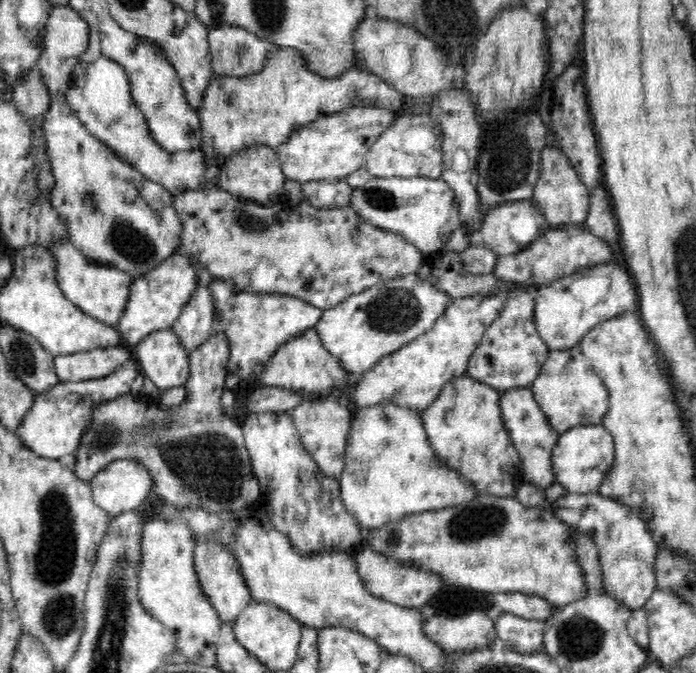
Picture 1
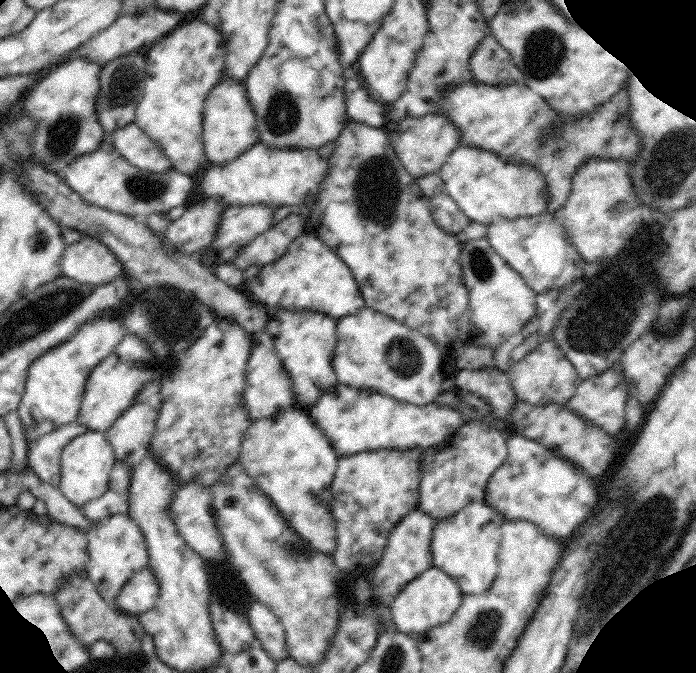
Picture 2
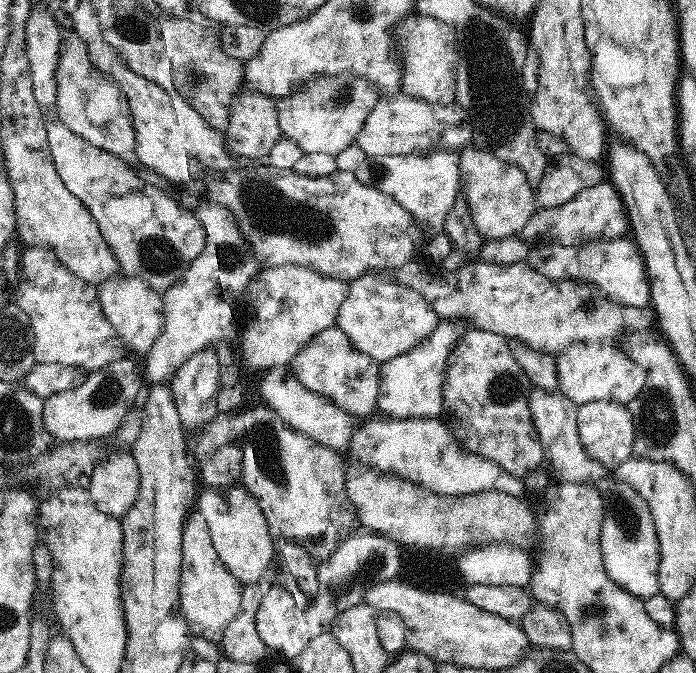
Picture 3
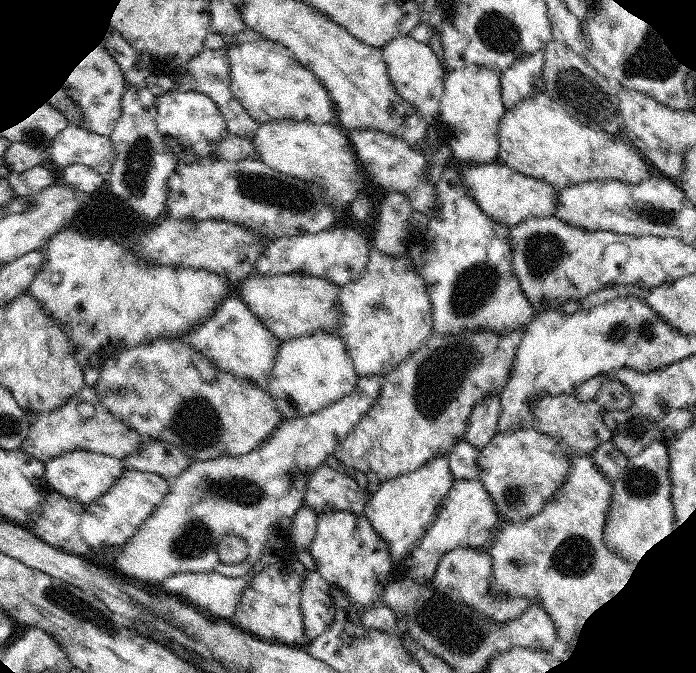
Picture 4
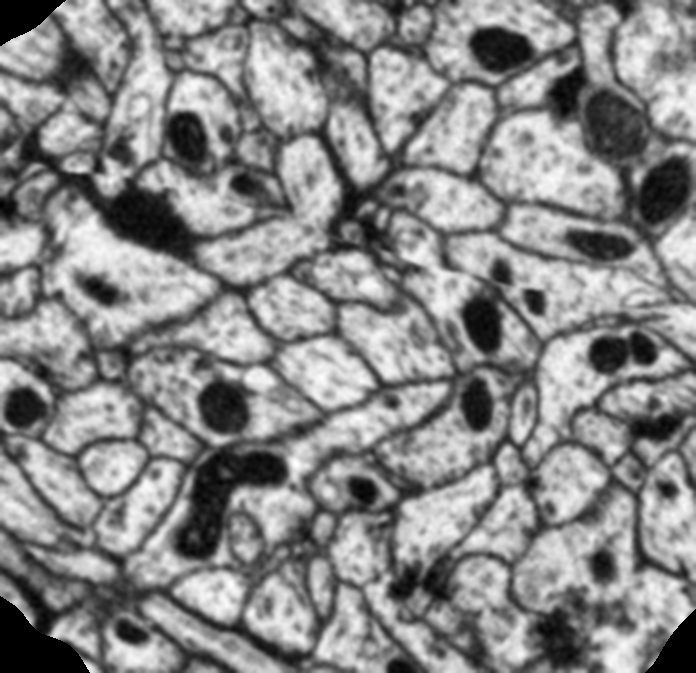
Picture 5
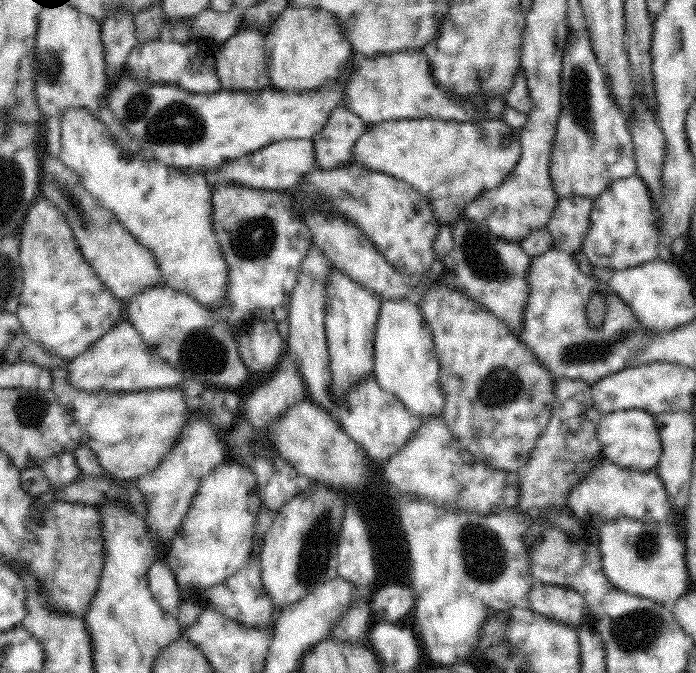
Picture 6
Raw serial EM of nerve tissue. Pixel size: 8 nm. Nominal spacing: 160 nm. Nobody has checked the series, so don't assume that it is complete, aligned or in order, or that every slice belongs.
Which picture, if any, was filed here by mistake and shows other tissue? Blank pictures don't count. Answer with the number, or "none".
none

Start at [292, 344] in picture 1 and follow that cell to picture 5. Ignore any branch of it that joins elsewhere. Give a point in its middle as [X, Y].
[287, 309]

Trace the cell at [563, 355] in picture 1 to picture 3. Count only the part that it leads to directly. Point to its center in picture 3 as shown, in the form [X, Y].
[596, 371]

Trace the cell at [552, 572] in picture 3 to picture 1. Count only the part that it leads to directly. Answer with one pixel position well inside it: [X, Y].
[590, 640]

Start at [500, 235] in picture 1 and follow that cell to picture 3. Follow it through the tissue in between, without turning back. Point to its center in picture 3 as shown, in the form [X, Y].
[500, 199]

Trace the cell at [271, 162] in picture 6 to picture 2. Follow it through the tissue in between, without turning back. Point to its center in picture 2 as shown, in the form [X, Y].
[447, 215]

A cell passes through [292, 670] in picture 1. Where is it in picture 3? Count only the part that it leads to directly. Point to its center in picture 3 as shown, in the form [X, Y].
[301, 565]

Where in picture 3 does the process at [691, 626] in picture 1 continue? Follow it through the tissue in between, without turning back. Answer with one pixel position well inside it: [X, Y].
[672, 495]

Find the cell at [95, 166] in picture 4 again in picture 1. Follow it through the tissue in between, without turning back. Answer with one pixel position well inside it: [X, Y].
[349, 664]

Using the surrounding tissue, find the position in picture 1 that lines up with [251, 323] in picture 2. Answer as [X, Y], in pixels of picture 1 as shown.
[267, 402]

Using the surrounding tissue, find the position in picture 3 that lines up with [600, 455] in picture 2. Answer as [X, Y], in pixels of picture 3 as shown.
[602, 212]

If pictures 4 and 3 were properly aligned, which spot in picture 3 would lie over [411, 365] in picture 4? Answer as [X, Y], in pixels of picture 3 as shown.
[320, 250]

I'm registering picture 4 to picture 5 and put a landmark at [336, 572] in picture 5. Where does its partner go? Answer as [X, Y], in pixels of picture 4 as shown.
[322, 579]

